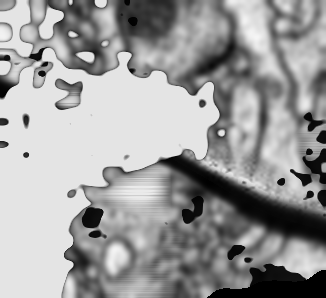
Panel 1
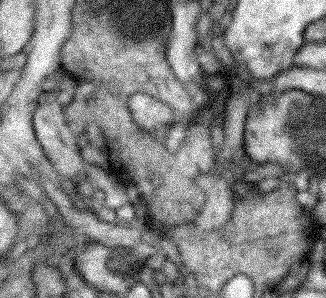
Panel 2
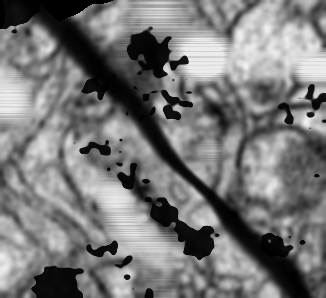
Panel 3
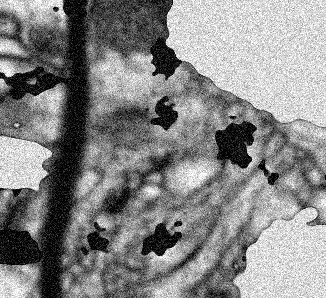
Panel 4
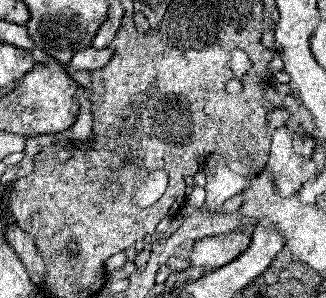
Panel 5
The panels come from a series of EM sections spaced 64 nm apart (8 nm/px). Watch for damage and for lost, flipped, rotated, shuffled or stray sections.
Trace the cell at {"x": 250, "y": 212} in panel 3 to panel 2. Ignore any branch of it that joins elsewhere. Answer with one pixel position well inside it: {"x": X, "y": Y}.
{"x": 262, "y": 171}

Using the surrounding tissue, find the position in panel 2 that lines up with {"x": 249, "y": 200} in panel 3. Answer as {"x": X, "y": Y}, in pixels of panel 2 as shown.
{"x": 259, "y": 161}

